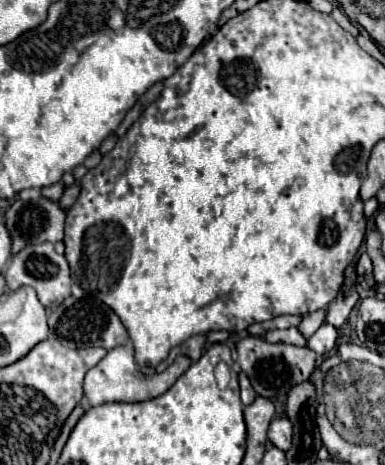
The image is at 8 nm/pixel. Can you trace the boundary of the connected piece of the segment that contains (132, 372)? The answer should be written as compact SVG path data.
M118 346L112 348L94 368L86 372L84 378L84 396L90 402L90 406L100 406L106 402L142 402L142 400L152 400L160 394L164 394L176 380L182 376L190 366L188 356L178 356L172 366L168 366L164 372L154 374L150 378L144 378L138 372L138 366L134 362L134 350L128 346Z

